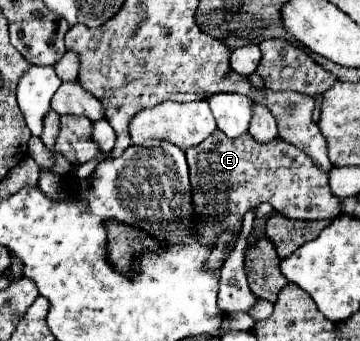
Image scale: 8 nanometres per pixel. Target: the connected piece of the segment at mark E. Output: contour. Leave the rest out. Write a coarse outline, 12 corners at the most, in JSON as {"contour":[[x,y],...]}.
{"contour":[[228,139],[186,149],[202,245],[270,203],[334,219],[328,173],[292,143]]}

